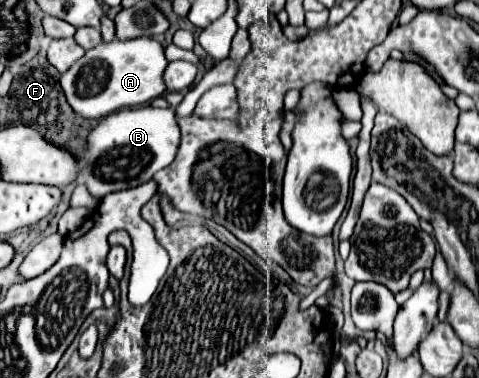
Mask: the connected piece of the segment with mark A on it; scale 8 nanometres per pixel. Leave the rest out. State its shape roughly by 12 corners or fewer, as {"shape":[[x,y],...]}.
{"shape":[[155,38],[87,50],[59,82],[75,114],[105,118],[167,92]]}

